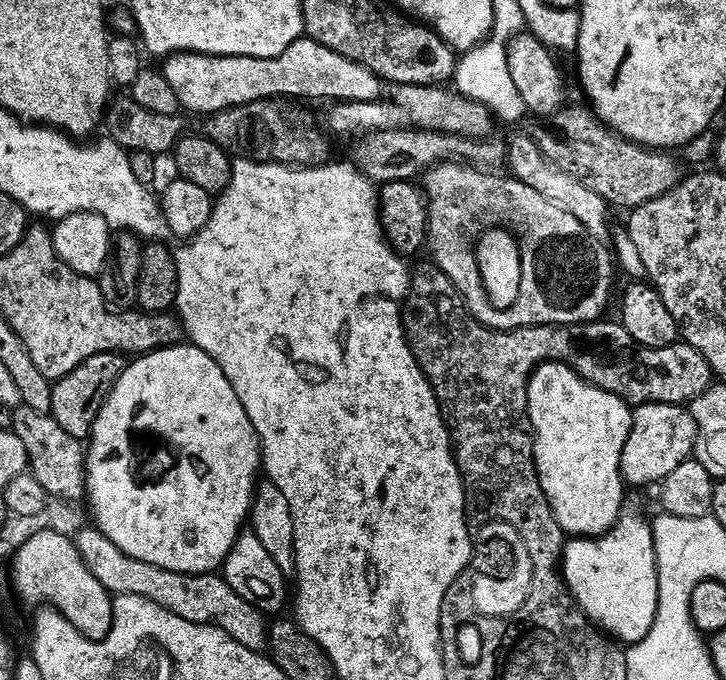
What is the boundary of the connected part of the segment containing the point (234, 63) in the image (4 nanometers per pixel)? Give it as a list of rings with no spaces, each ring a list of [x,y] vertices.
[[[307,38],[295,40],[287,50],[282,50],[274,58],[254,58],[253,56],[206,56],[197,52],[176,52],[163,61],[162,71],[166,82],[178,94],[178,102],[185,113],[197,112],[200,118],[207,118],[216,112],[231,108],[241,108],[259,100],[279,100],[308,102],[304,100],[332,100],[336,104],[375,104],[386,89],[385,81],[378,78],[364,66],[334,54],[326,46]]]

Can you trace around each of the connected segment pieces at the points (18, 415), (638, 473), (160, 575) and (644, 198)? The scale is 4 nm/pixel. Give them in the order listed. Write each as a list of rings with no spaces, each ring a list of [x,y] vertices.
[[[21,404],[12,413],[11,432],[26,446],[30,474],[38,478],[42,490],[53,501],[65,500],[72,504],[75,500],[83,501],[88,490],[88,471],[84,465],[86,459],[85,445],[74,434],[66,434],[62,426],[46,412],[30,410],[30,406]]]
[[[641,404],[633,411],[632,429],[630,430],[630,438],[626,438],[626,446],[622,450],[622,462],[620,463],[620,475],[624,477],[625,485],[636,488],[644,488],[647,484],[663,485],[666,478],[670,478],[670,474],[674,474],[674,470],[678,470],[678,466],[682,466],[682,462],[693,459],[696,450],[696,438],[698,436],[698,426],[694,422],[691,411],[682,404]]]
[[[94,526],[84,528],[80,533],[75,533],[76,548],[82,554],[82,562],[106,586],[106,590],[117,596],[137,596],[146,598],[150,602],[158,602],[170,614],[178,614],[178,618],[186,618],[186,622],[195,624],[213,624],[222,629],[234,642],[242,642],[246,650],[263,653],[268,647],[268,630],[270,627],[265,613],[258,611],[246,598],[234,594],[234,590],[223,575],[209,574],[206,576],[191,576],[178,574],[170,570],[162,570],[158,566],[150,566],[146,562],[138,562],[138,558],[130,558],[106,538]]]
[[[565,106],[556,113],[556,128],[548,136],[539,137],[541,151],[555,167],[561,168],[570,178],[578,178],[586,190],[602,194],[613,209],[631,210],[672,192],[682,179],[675,155],[655,148],[643,148],[641,144],[622,138],[611,128],[601,123],[591,107],[571,108]]]

